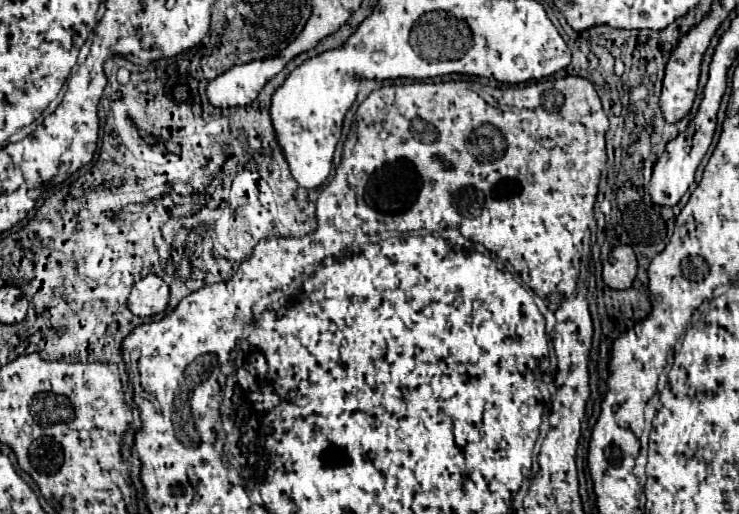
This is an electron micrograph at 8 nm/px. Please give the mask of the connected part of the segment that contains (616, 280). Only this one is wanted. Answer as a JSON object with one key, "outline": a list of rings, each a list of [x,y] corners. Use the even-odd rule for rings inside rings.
{"outline":[[[616,246],[610,258],[604,262],[604,282],[614,290],[626,290],[632,286],[638,272],[636,254],[630,246]]]}

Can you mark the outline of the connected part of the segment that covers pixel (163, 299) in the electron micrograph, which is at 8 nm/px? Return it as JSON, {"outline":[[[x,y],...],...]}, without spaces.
{"outline":[[[148,274],[134,284],[128,298],[128,308],[132,310],[132,314],[146,318],[164,312],[168,300],[170,300],[168,284],[160,276]]]}

